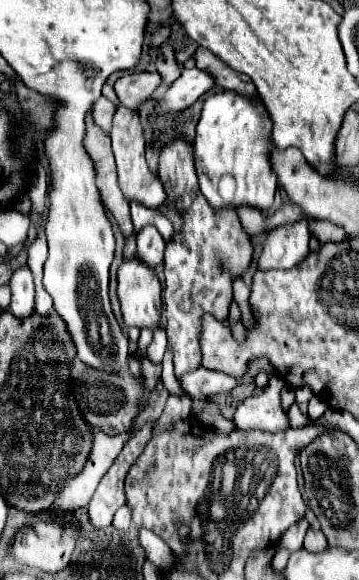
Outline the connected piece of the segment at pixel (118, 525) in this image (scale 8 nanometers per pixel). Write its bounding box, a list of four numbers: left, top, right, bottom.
[112,506,132,530]

